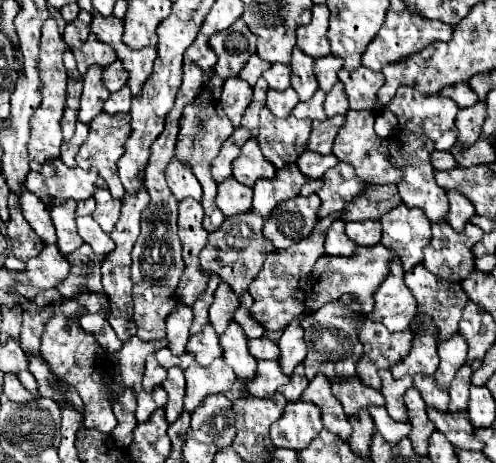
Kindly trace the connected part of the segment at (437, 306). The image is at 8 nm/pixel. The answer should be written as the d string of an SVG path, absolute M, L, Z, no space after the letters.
M422 264L406 272L404 280L418 302L418 312L432 318L438 342L452 338L458 330L462 310L470 300L464 288L460 284L436 280Z

